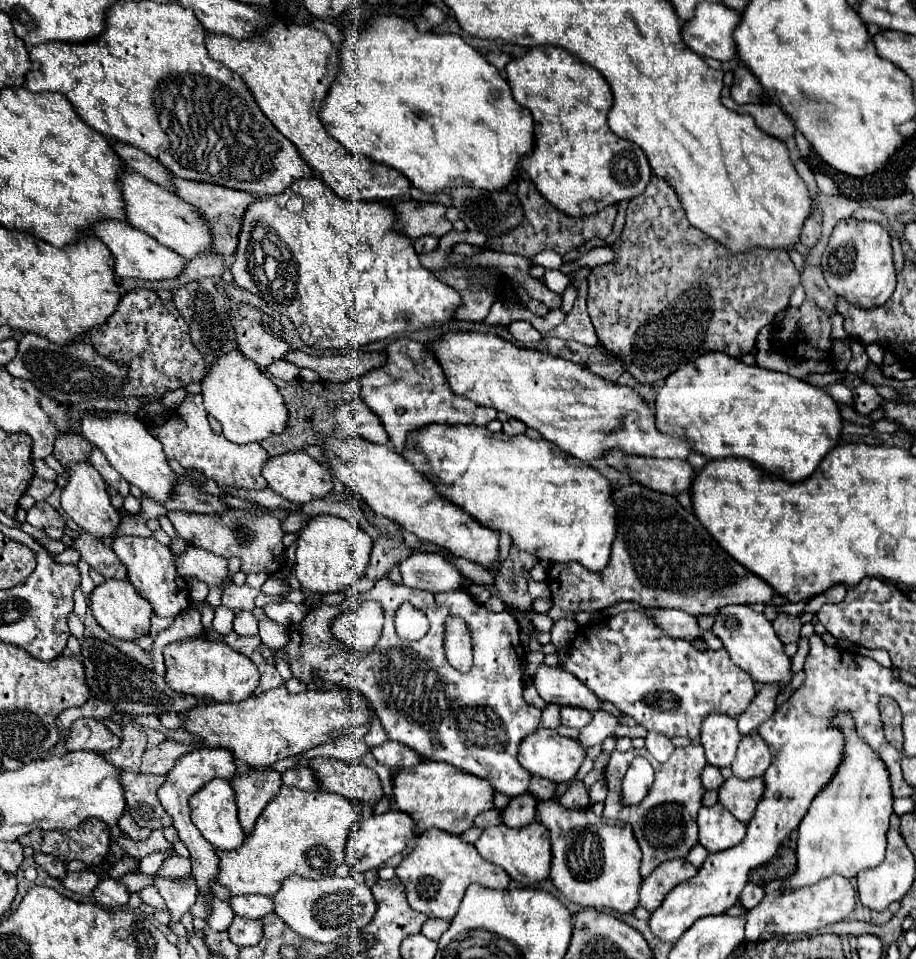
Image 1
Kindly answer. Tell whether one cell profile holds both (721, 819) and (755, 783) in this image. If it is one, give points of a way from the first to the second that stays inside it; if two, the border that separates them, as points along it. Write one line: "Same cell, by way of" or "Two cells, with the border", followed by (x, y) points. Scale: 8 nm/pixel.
Two cells, with the border (718, 803), (722, 804), (735, 818), (738, 818), (746, 825)

